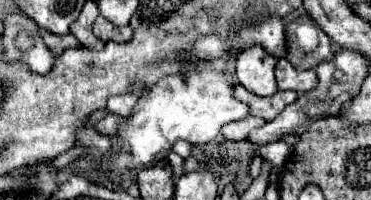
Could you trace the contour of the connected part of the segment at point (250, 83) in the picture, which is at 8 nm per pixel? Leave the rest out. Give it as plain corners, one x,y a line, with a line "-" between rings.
256,44
248,46
246,50
242,50
242,54
236,60
238,82
246,90
258,96
272,96
274,92
278,92
278,84
274,76
276,62
278,60
268,52
264,52
264,48

